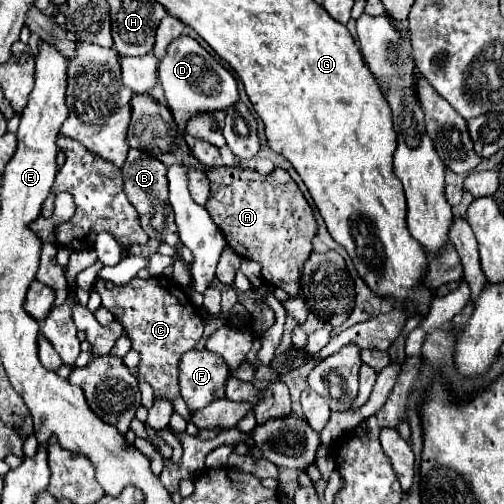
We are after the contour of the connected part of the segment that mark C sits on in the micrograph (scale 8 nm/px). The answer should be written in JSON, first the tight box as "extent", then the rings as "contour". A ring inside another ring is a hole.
{"extent":[92,276,204,400],"contour":[[[168,276],[158,278],[132,278],[128,284],[114,284],[106,280],[96,280],[92,290],[102,298],[102,306],[108,308],[116,320],[122,324],[124,334],[130,338],[132,348],[140,352],[138,374],[152,386],[156,396],[166,396],[172,400],[178,390],[178,362],[184,352],[192,350],[204,330],[204,320],[196,314],[188,294]]]}

